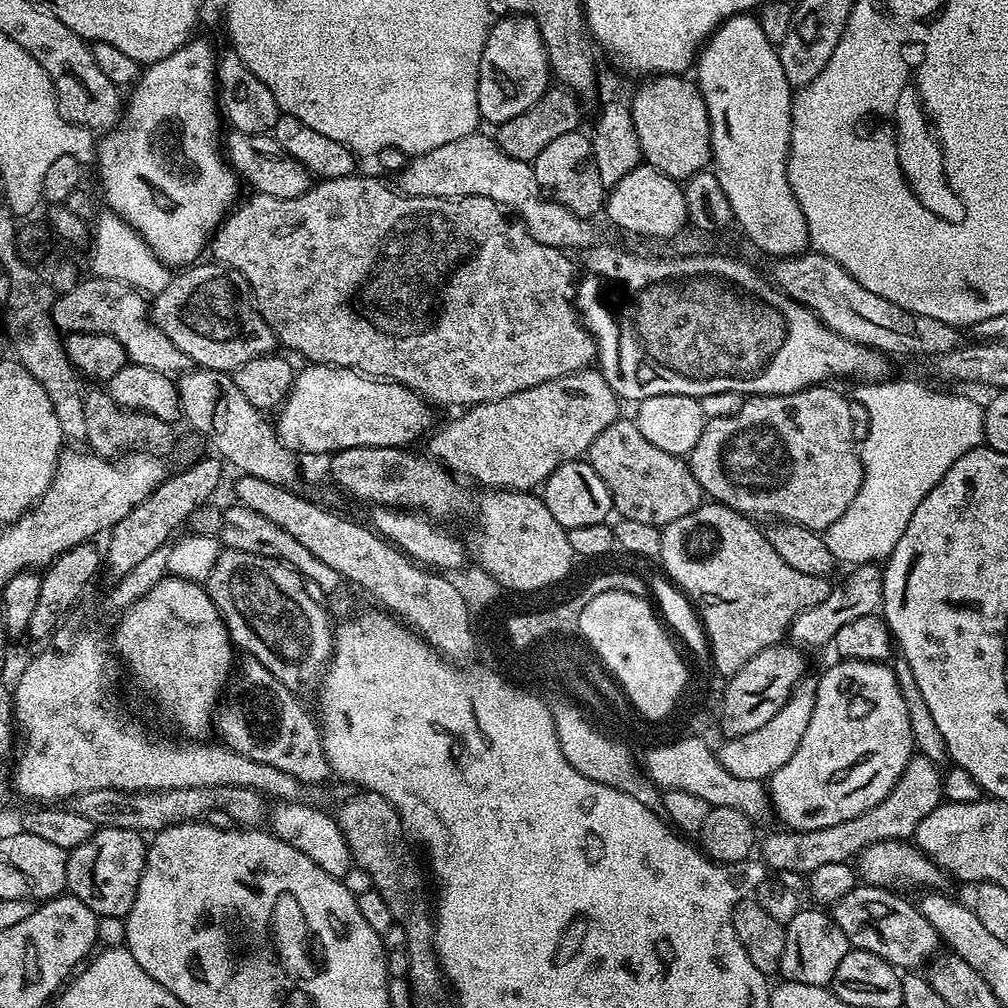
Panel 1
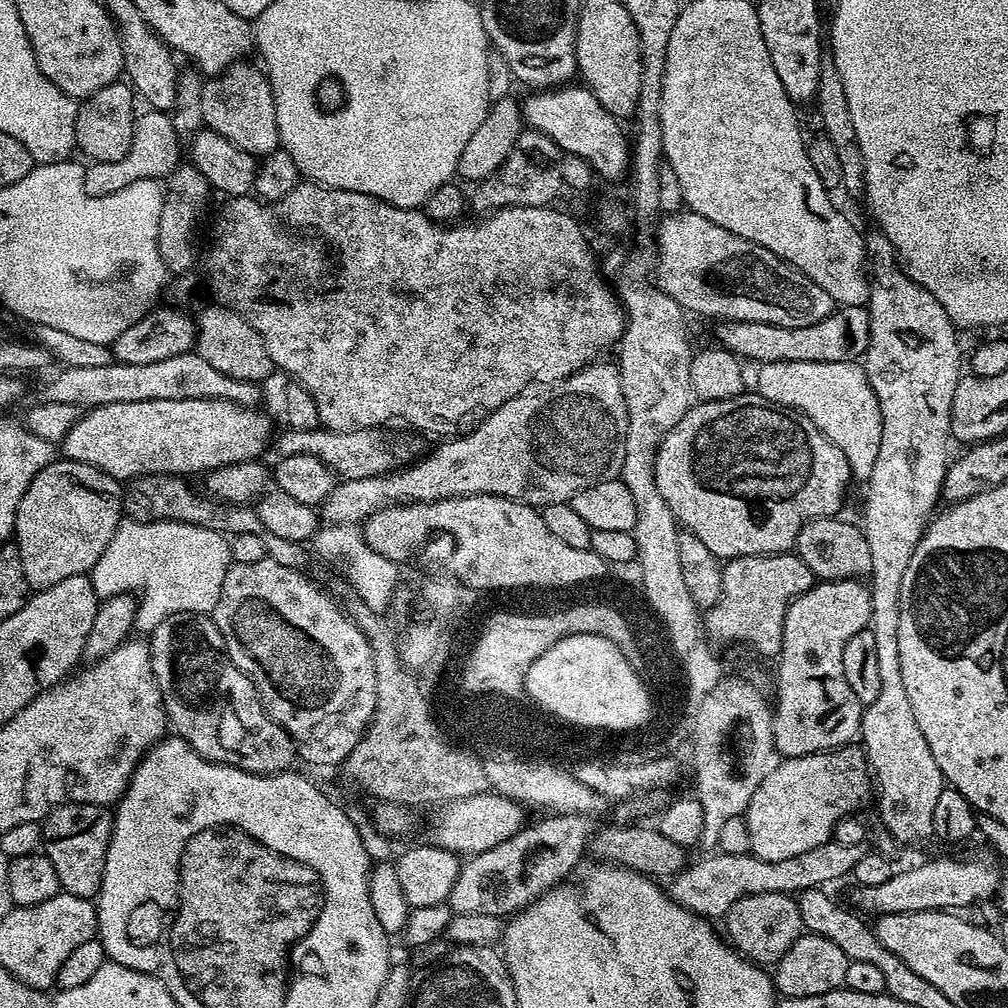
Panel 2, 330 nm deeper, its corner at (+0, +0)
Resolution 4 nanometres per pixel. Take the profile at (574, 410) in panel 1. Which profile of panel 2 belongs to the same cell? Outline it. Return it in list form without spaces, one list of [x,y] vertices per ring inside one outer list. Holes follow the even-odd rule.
[[[323,426],[315,428],[312,432],[288,428],[281,436],[279,433],[275,437],[274,448],[276,444],[280,456],[294,454],[313,456],[321,460],[327,468],[331,468],[340,480],[357,480],[385,476],[388,472],[397,471],[401,467],[400,455],[404,452],[403,446],[395,444],[390,437],[383,436],[382,433],[380,428],[359,428],[345,432],[332,432]]]

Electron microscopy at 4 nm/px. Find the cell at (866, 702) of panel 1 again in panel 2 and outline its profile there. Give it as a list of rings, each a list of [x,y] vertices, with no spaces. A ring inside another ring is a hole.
[[[855,743],[842,748],[830,748],[827,752],[815,752],[805,756],[789,756],[779,761],[781,764],[769,767],[764,773],[764,780],[754,790],[748,803],[746,819],[750,826],[751,854],[766,862],[779,862],[803,854],[816,846],[821,846],[833,839],[836,823],[845,819],[855,808],[860,808],[868,800],[868,791],[873,791],[870,779],[868,757],[863,747]]]

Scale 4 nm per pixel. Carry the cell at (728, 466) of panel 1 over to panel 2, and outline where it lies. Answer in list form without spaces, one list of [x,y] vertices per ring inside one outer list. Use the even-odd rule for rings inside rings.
[[[741,394],[728,400],[706,400],[693,403],[682,418],[682,422],[678,422],[678,426],[674,426],[670,434],[666,434],[666,438],[660,444],[660,449],[656,452],[656,481],[662,498],[666,498],[666,506],[670,506],[672,515],[677,521],[687,531],[694,533],[698,542],[702,542],[702,546],[706,546],[706,550],[710,550],[718,558],[791,553],[795,549],[796,539],[804,524],[810,520],[832,518],[839,513],[836,511],[844,500],[844,491],[848,488],[852,468],[853,465],[846,458],[846,454],[842,454],[842,450],[838,450],[836,443],[828,438],[810,418],[799,411],[769,406],[756,394],[752,396]]]

